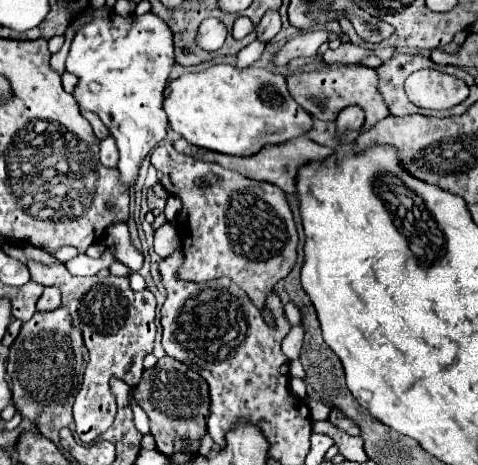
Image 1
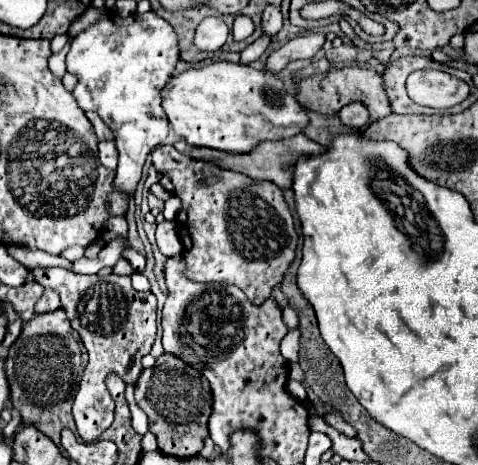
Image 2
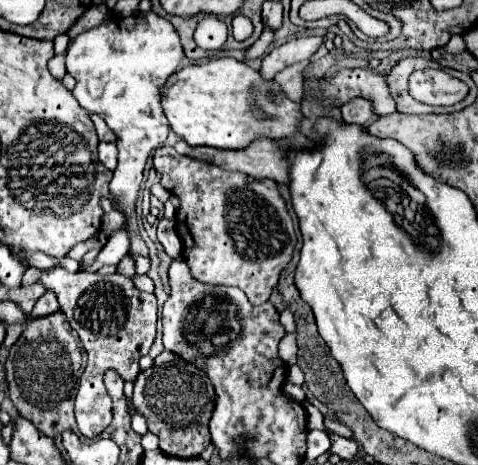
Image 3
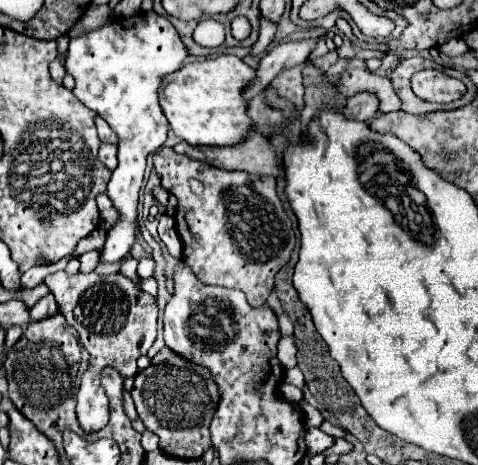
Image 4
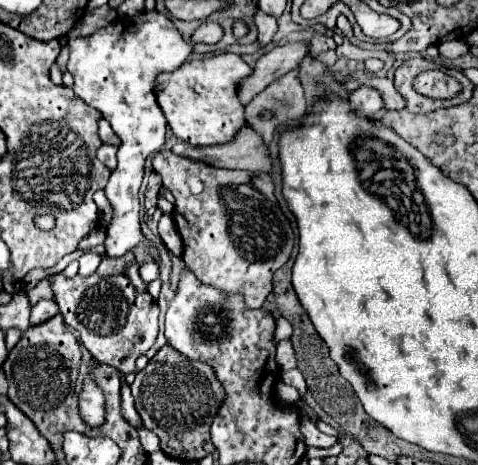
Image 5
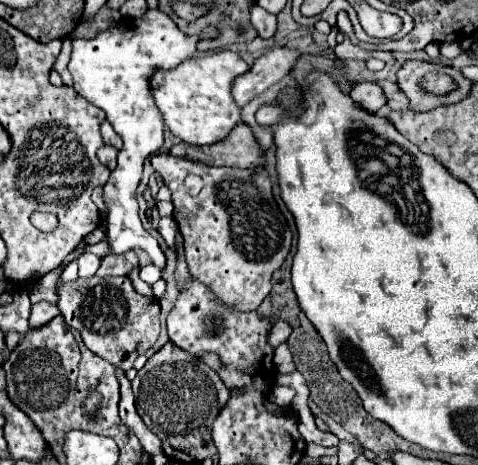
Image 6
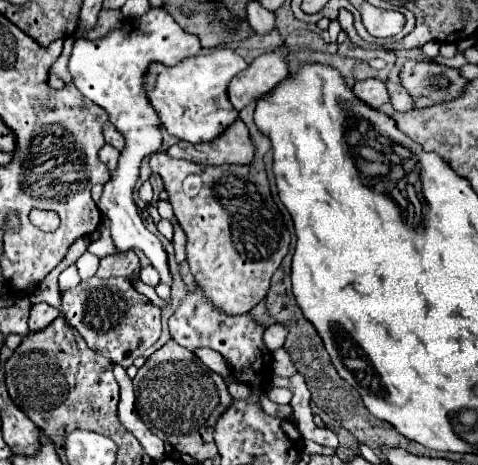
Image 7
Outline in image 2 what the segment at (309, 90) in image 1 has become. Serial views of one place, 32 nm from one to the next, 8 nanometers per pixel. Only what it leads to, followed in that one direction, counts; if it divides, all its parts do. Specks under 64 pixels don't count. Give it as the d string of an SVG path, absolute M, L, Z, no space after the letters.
M342 68L342 70L334 70L328 74L320 74L320 76L308 76L308 78L298 78L298 96L296 100L302 106L320 110L322 114L334 114L338 112L344 104L356 102L356 100L364 100L364 104L368 104L370 110L370 120L378 120L384 118L388 114L392 114L392 102L386 96L384 90L384 82L382 76L374 70L374 68Z

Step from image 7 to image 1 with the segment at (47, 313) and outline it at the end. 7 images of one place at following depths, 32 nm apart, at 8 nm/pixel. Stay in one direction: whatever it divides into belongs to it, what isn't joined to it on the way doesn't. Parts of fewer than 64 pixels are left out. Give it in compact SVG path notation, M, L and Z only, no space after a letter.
M44 288L44 294L40 296L36 310L38 312L48 312L48 310L56 310L60 308L60 292L58 288Z

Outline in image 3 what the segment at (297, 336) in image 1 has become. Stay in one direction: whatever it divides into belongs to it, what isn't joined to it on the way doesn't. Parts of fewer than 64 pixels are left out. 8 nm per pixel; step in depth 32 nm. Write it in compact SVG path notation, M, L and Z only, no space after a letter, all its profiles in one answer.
M286 334L280 340L280 360L284 360L284 364L294 366L296 364L296 334Z

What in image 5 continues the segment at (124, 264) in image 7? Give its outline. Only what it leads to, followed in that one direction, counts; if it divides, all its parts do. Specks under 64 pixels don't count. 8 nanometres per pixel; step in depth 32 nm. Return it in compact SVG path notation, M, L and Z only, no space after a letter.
M128 252L126 256L120 256L120 258L102 258L96 274L100 276L112 276L112 274L124 274L126 272L126 266L134 262L134 254Z

